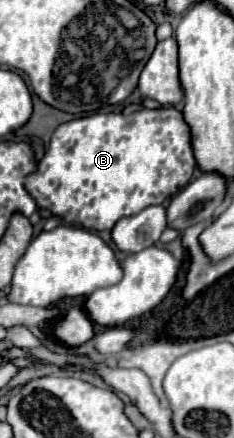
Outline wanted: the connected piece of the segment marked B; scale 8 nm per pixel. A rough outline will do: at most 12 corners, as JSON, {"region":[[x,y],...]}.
{"region":[[174,107],[58,125],[26,189],[92,231],[196,169]]}

